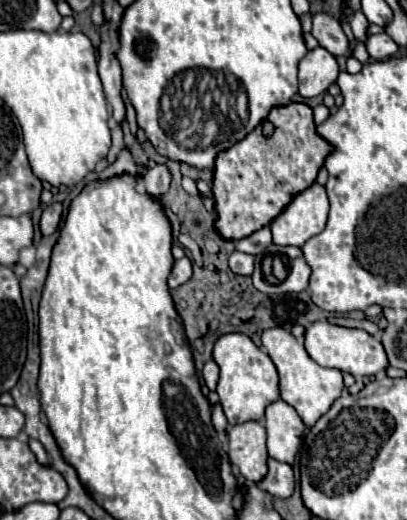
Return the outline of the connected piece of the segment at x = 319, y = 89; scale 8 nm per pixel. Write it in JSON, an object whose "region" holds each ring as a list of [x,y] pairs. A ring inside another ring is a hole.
{"region":[[[316,47],[304,55],[298,65],[298,79],[300,79],[300,95],[302,97],[316,97],[324,93],[330,83],[334,83],[340,73],[336,58],[324,47]]]}

